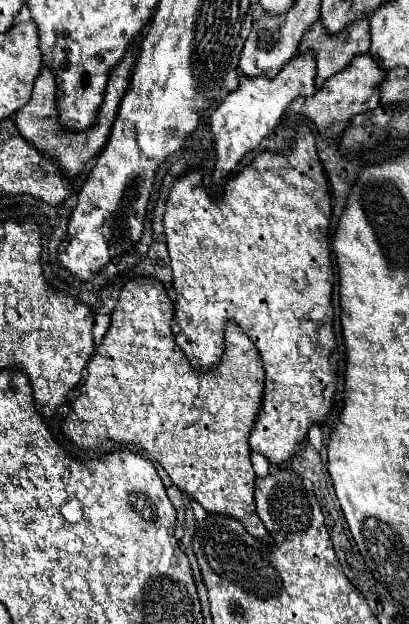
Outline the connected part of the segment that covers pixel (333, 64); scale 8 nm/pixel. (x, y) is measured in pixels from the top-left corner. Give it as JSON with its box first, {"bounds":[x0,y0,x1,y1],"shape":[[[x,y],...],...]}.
{"bounds":[298,17,370,89],"shape":[[[366,17],[348,25],[344,31],[336,35],[326,33],[324,25],[316,21],[316,25],[312,25],[312,29],[302,37],[298,53],[314,53],[316,89],[320,89],[328,77],[348,67],[356,55],[368,53],[368,47],[370,29]]]}

